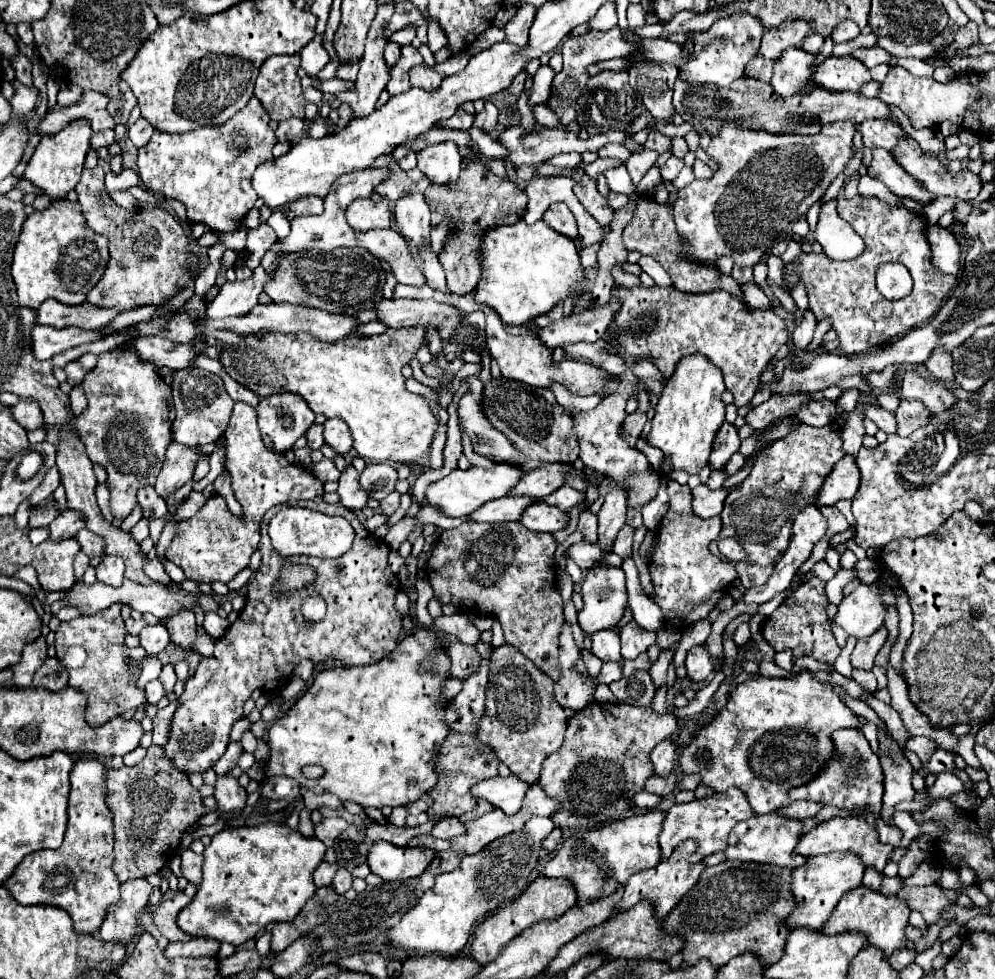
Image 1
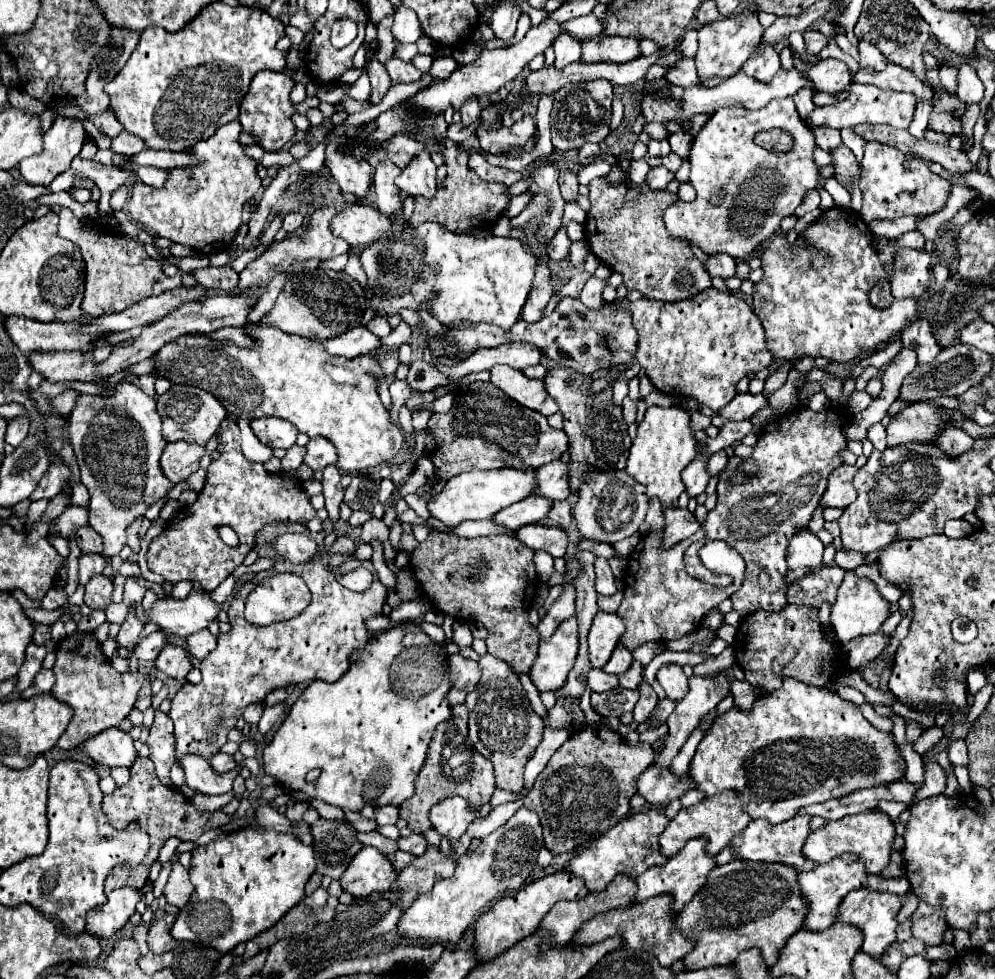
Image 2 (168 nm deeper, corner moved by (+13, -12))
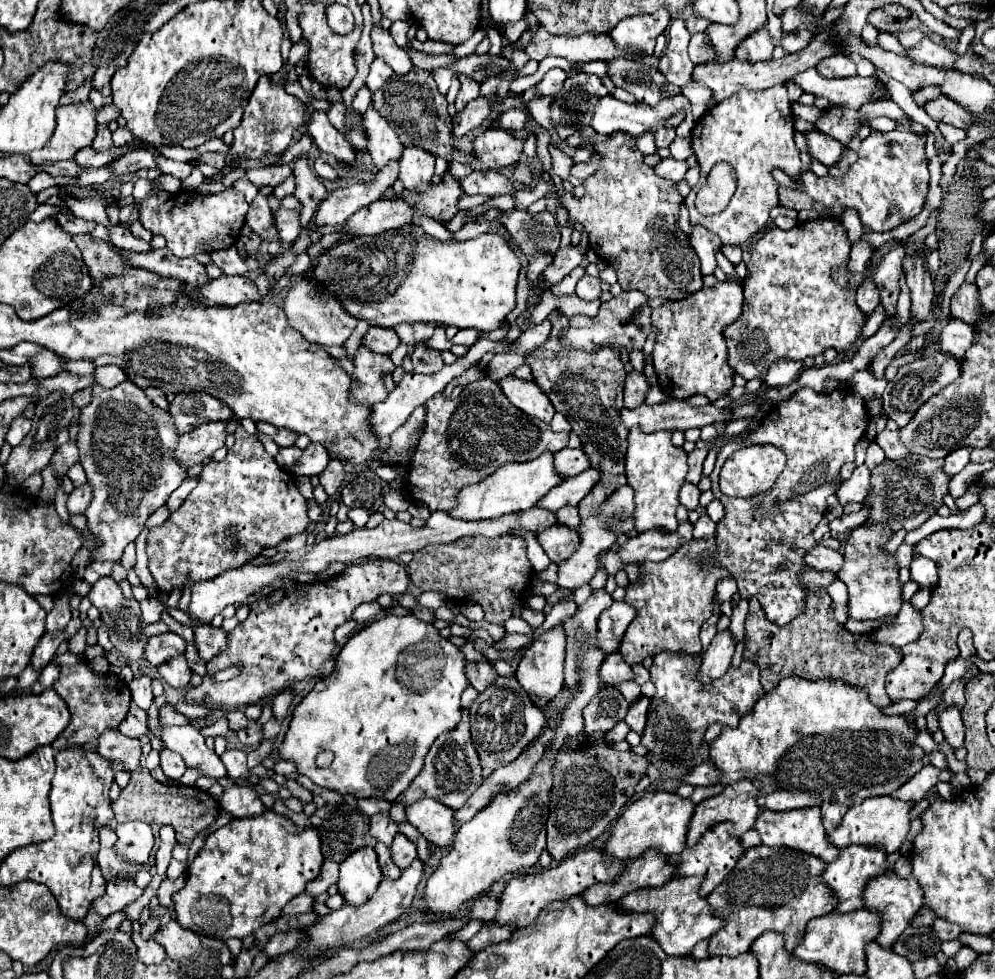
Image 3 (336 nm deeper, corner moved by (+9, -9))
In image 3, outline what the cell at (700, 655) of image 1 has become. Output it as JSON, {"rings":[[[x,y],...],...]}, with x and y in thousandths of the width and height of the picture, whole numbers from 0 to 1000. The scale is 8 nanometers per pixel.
{"rings":[[[665,666],[655,672],[655,680],[651,682],[651,686],[653,686],[653,695],[659,701],[659,709],[653,715],[653,723],[649,729],[649,744],[643,750],[645,752],[643,760],[649,762],[651,772],[655,772],[659,776],[667,776],[667,778],[695,778],[697,772],[702,770],[702,764],[704,764],[714,740],[722,737],[722,740],[734,742],[734,744],[742,742],[742,735],[748,729],[756,727],[756,721],[760,719],[760,715],[768,711],[768,703],[764,699],[758,676],[746,674],[744,680],[734,680],[732,688],[728,688],[728,693],[716,695],[712,701],[708,701],[708,697],[704,697],[699,693],[699,688],[704,684],[704,676],[706,676],[704,668],[683,670],[683,668],[675,668],[675,666]]]}

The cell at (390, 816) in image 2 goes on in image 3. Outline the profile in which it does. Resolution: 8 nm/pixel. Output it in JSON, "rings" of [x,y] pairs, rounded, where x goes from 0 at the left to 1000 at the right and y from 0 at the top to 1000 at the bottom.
{"rings":[[[362,815],[360,817],[360,825],[366,831],[374,834],[374,831],[380,831],[380,829],[390,829],[392,821],[388,817],[384,817],[384,815]]]}

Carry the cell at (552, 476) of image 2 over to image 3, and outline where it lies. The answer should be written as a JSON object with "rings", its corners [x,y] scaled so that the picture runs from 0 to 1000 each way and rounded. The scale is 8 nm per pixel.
{"rings":[[[567,458],[567,460],[559,462],[557,464],[557,476],[567,488],[579,486],[579,484],[593,478],[591,476],[591,466],[587,464],[585,458]]]}

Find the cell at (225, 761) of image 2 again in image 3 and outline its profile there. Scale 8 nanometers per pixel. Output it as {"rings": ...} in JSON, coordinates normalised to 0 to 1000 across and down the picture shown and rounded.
{"rings":[[[231,766],[223,772],[223,778],[227,782],[229,795],[233,797],[241,797],[241,795],[249,795],[251,787],[247,782],[247,768],[243,766]]]}

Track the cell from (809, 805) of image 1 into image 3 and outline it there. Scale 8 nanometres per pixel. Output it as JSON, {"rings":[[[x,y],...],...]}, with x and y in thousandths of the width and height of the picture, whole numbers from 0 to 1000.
{"rings":[[[929,782],[919,795],[915,795],[905,807],[901,807],[898,813],[905,815],[905,817],[921,817],[921,819],[925,819],[925,817],[931,813],[931,809],[933,809],[939,801],[943,801],[943,799],[947,799],[947,797],[955,799],[955,797],[957,797],[957,789],[953,789],[953,787],[943,787],[943,784],[939,784],[939,782]]]}

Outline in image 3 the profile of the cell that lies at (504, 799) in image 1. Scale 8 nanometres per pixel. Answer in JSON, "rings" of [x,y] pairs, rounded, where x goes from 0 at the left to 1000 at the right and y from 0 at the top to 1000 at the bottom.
{"rings":[[[426,815],[408,825],[408,838],[436,864],[448,866],[454,862],[458,846],[456,846],[456,829],[454,825],[442,821],[436,815]]]}

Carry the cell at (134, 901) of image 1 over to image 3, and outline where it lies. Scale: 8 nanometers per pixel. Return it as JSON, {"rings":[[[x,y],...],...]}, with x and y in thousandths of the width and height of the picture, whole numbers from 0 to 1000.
{"rings":[[[117,897],[113,901],[107,901],[107,911],[105,915],[96,917],[92,921],[94,930],[107,938],[113,932],[121,932],[125,930],[129,923],[133,923],[135,919],[139,919],[143,913],[143,907],[137,905],[135,899],[125,899],[125,897]]]}

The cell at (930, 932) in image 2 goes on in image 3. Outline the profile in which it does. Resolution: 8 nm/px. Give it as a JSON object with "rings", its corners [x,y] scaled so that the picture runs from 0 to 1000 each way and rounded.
{"rings":[[[943,938],[937,948],[939,948],[939,952],[943,954],[945,960],[961,960],[961,958],[967,954],[965,946],[961,946],[961,944],[957,944],[957,942],[949,942],[947,938]]]}

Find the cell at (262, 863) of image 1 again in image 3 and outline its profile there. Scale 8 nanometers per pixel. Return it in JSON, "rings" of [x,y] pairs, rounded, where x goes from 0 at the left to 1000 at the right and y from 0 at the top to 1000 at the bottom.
{"rings":[[[267,827],[257,836],[233,836],[227,844],[213,850],[187,893],[187,905],[173,913],[177,940],[181,946],[201,954],[213,956],[219,960],[229,958],[247,958],[249,954],[257,952],[263,944],[273,942],[281,936],[283,927],[306,911],[308,903],[314,901],[324,887],[324,866],[322,854],[316,846],[297,846],[285,834],[277,831],[275,827]]]}

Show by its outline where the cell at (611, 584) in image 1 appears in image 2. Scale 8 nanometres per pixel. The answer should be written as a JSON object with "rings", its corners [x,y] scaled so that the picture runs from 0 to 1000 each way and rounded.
{"rings":[[[579,626],[559,642],[553,653],[543,655],[541,671],[535,679],[533,694],[541,706],[559,706],[567,700],[571,685],[579,675],[583,663],[583,649],[579,638]]]}

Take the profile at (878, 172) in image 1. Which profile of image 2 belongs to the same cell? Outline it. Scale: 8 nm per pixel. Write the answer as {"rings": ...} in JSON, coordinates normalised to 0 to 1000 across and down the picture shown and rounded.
{"rings":[[[844,148],[838,154],[838,171],[840,171],[840,183],[854,195],[856,199],[856,213],[864,216],[866,211],[866,197],[862,191],[864,185],[864,166],[860,164],[860,158],[850,152],[850,148]]]}

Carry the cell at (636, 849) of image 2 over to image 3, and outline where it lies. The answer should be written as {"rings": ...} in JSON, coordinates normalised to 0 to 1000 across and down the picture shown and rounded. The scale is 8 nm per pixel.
{"rings":[[[649,809],[645,815],[633,819],[627,831],[621,836],[617,850],[609,860],[609,870],[617,876],[641,876],[651,866],[665,866],[669,874],[683,872],[689,866],[689,848],[693,844],[693,836],[697,831],[699,821],[695,817],[683,815],[677,809]]]}

